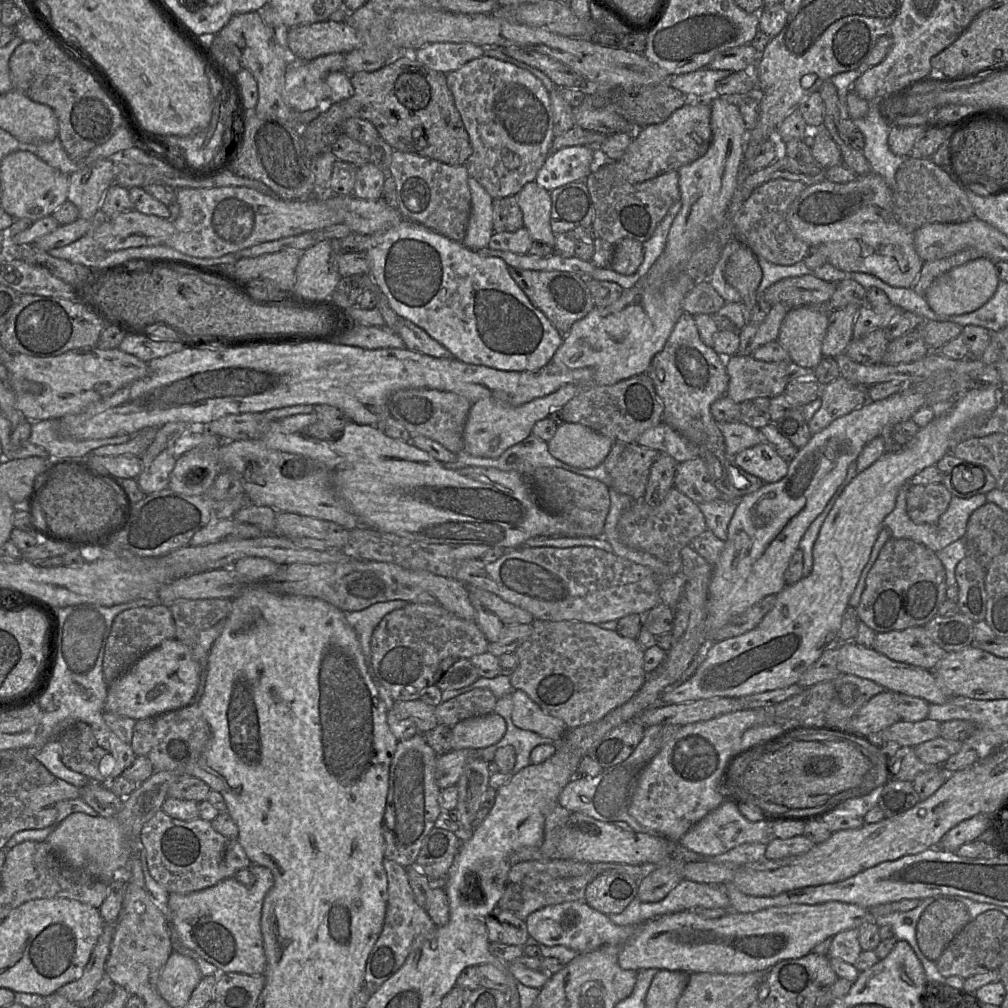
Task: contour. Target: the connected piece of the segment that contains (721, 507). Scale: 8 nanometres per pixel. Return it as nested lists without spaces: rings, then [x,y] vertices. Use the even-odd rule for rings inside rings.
[[[719,499],[698,504],[704,515],[707,528],[720,540],[725,541],[730,520],[737,507],[738,500]]]

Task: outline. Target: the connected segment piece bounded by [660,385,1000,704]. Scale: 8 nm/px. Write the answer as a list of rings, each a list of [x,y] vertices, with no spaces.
[[[996,385],[977,386],[959,395],[952,408],[935,417],[927,426],[897,452],[884,453],[868,468],[859,472],[844,488],[831,508],[813,546],[811,573],[792,585],[786,585],[776,596],[776,603],[756,627],[735,637],[707,645],[705,658],[685,681],[666,689],[660,696],[662,704],[681,704],[712,697],[744,697],[750,694],[784,688],[797,683],[801,675],[832,645],[836,644],[849,599],[861,572],[867,564],[872,547],[883,528],[884,518],[894,509],[900,488],[926,467],[935,465],[951,452],[952,433],[962,424],[982,419],[1000,403]]]

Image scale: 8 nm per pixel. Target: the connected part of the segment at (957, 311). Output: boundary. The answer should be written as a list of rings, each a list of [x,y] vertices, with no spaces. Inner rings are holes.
[[[982,257],[938,276],[927,289],[925,298],[929,307],[937,315],[961,315],[973,312],[983,306],[994,295],[999,282],[994,262]]]

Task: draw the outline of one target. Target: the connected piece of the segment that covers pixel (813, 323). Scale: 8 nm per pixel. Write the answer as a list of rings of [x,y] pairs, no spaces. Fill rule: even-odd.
[[[817,306],[790,309],[783,319],[777,341],[788,352],[790,360],[804,371],[812,371],[822,359],[822,342],[828,326],[828,313]]]

